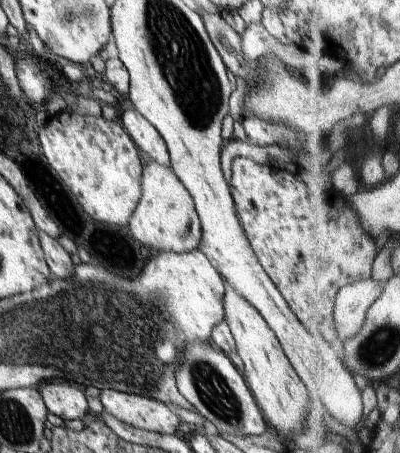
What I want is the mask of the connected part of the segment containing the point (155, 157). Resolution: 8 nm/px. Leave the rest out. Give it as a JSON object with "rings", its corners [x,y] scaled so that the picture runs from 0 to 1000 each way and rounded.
{"rings":[[[320,238],[308,252],[300,247],[295,265],[310,269],[315,291],[350,336],[360,336],[365,344],[375,344],[383,355],[398,358],[405,366],[428,362],[413,309],[395,285],[355,256],[355,249],[335,238]]]}

